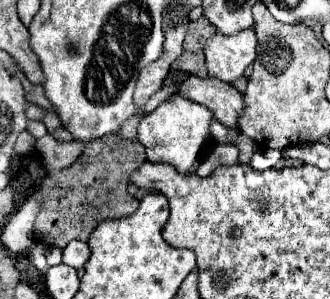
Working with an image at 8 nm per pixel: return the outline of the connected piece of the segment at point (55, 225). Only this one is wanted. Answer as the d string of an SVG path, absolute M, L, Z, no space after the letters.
M108 134L100 140L88 142L72 166L48 172L42 180L38 188L40 212L34 222L34 238L46 246L64 248L70 240L86 242L102 220L134 214L138 200L128 194L126 186L130 182L130 174L144 162L146 150L138 140L128 142L118 134Z

